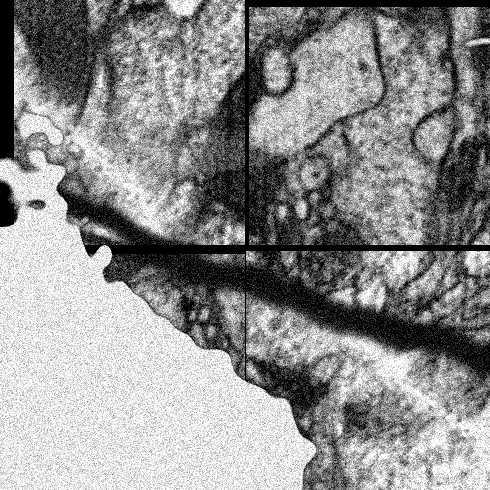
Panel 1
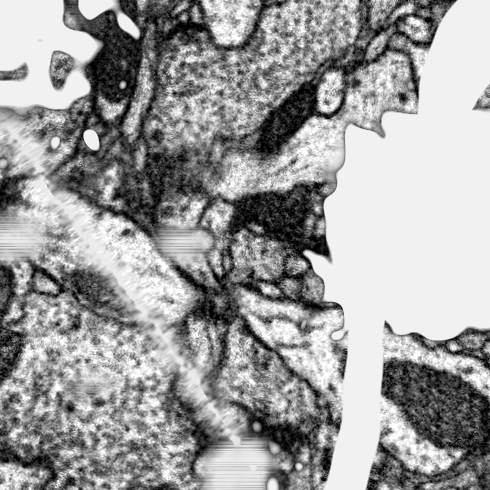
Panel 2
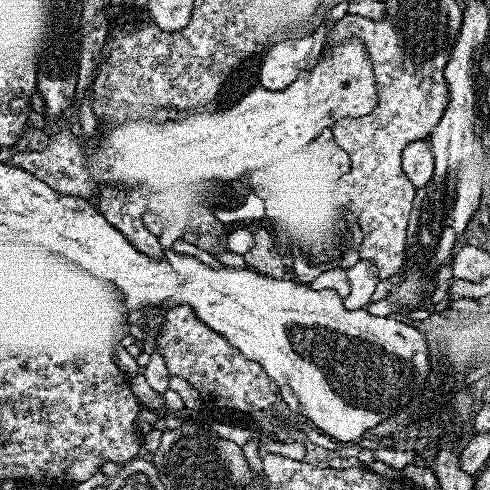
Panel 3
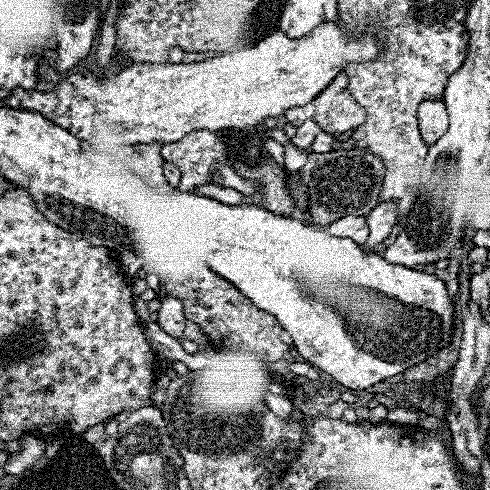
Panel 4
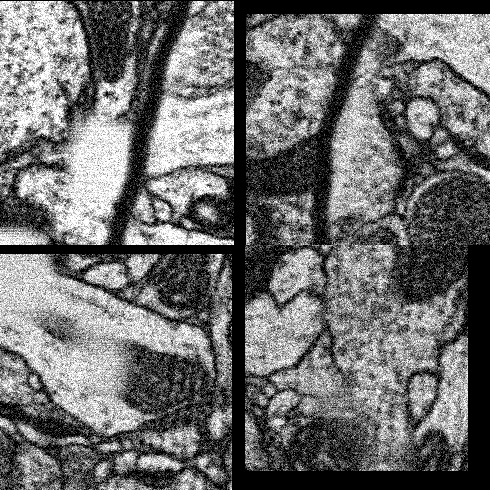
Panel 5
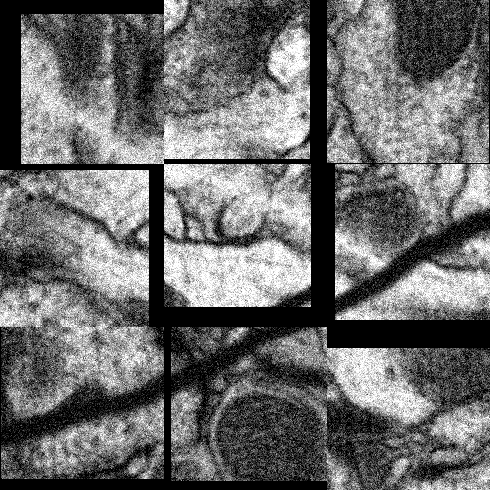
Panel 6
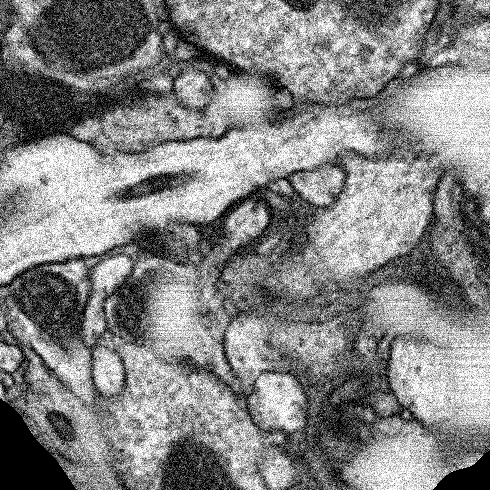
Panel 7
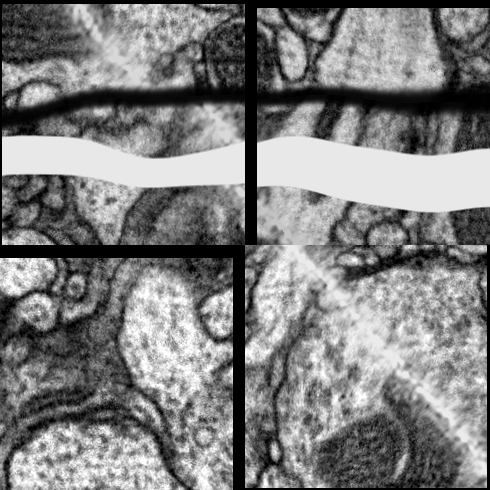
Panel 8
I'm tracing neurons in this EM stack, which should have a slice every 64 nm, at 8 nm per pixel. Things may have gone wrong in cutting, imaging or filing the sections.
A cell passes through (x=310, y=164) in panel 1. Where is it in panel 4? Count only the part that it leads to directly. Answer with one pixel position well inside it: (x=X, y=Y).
(x=307, y=134)

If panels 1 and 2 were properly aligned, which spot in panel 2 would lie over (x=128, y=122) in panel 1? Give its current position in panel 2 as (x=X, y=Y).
(x=168, y=132)

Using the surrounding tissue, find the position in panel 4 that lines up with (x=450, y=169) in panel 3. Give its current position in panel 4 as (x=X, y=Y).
(x=465, y=121)

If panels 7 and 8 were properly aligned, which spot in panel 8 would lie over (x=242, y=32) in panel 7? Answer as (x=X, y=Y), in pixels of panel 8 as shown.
(x=391, y=300)

